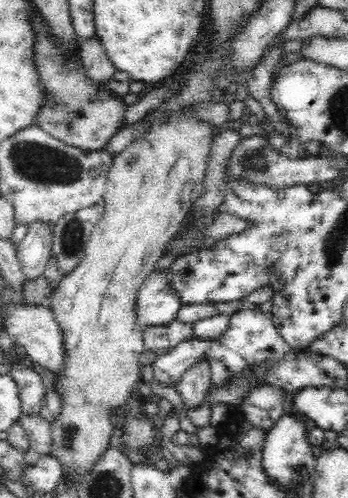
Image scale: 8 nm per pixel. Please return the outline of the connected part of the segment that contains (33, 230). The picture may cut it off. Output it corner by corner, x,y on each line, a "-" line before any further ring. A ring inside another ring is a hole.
35,220
29,224
27,237
16,244
17,258
26,278
43,275
51,257
52,239
53,223

